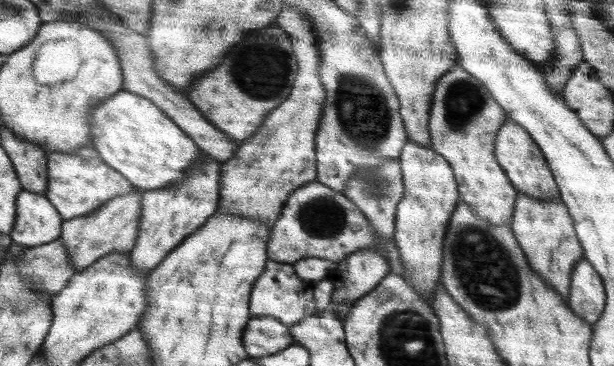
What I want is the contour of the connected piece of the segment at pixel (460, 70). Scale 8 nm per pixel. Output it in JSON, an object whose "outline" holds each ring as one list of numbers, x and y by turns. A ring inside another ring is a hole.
{"outline":[[455,63,449,73,443,74,437,80,430,111,431,146,433,150,443,155,443,158,447,159,454,168,461,201,470,205,475,214,479,214,483,220,491,222,496,227,512,223,514,204,517,202,519,193,512,184,510,177,506,175,506,171,498,163,497,152,495,151,495,140,506,118,506,110,490,94,485,84,482,84,459,63]]}

